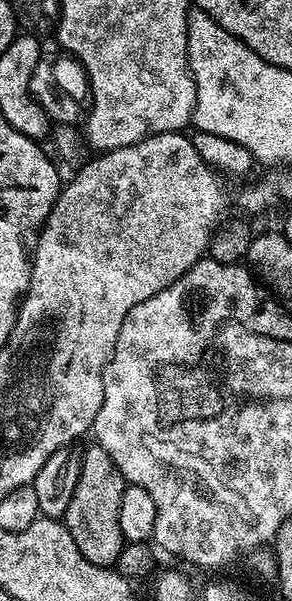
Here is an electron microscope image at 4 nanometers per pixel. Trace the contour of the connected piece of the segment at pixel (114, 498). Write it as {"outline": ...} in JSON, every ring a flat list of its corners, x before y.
{"outline":[[97,443,91,444,83,451,80,462,78,485,74,497,70,499,69,508,62,520,74,545,86,561,99,567,112,567,126,545,121,526,118,522,118,510,121,508,122,493,126,480,114,465,113,459]]}

